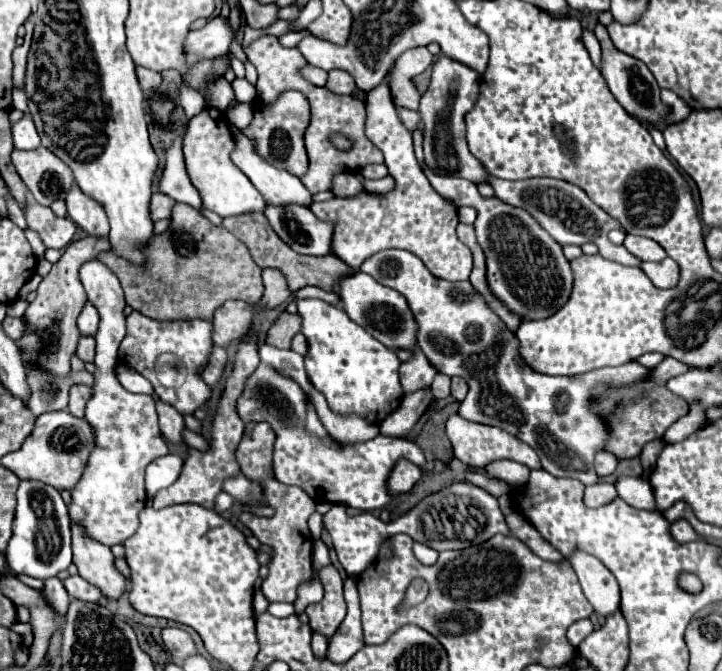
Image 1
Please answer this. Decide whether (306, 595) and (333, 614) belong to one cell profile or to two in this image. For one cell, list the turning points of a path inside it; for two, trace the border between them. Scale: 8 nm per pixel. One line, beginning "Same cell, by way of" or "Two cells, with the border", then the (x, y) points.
Two cells, with the border (305, 612), (307, 606), (320, 602), (325, 595), (323, 584), (321, 584), (321, 580), (315, 574)

